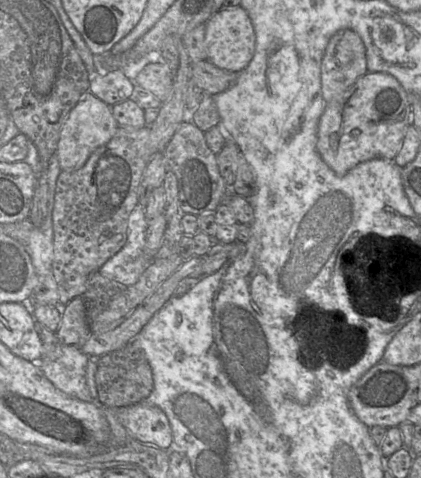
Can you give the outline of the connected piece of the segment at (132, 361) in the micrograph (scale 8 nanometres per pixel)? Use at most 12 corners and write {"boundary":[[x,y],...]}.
{"boundary":[[139,346],[97,358],[97,403],[113,409],[152,392]]}

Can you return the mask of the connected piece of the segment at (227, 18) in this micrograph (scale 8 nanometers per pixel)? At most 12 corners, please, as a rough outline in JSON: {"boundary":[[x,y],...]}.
{"boundary":[[222,8],[206,22],[207,59],[240,73],[256,36],[246,10]]}

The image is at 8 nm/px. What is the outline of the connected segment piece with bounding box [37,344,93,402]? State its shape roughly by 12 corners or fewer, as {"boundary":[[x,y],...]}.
{"boundary":[[62,344],[56,360],[40,360],[63,393],[92,402],[86,384],[89,356]]}

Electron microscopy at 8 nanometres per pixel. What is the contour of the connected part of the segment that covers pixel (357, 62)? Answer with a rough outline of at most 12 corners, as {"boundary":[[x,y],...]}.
{"boundary":[[351,29],[330,39],[321,61],[326,103],[366,74],[365,46]]}

